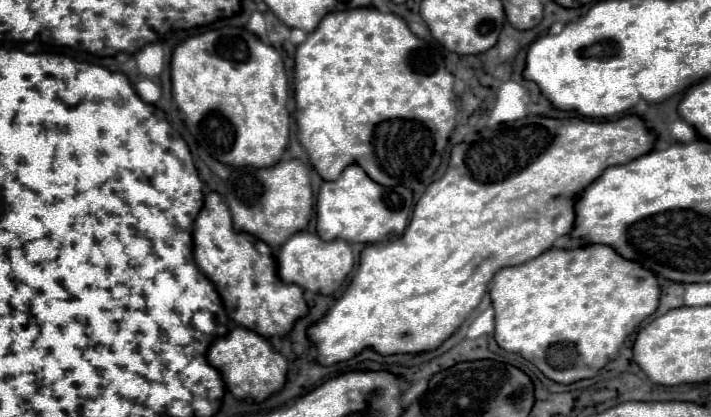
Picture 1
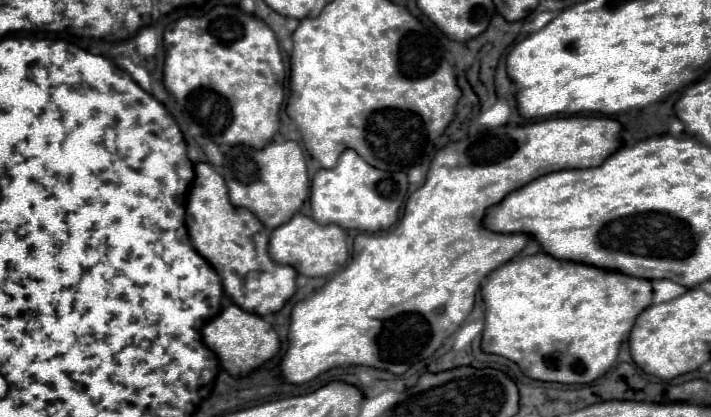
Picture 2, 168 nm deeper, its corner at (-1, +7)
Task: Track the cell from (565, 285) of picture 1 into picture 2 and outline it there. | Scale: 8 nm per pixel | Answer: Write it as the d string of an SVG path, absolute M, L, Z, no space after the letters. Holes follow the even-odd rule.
M544 252L502 264L486 278L480 292L486 304L482 352L512 360L528 378L560 384L590 384L606 374L616 362L620 344L632 330L636 316L652 304L650 280L558 260Z

